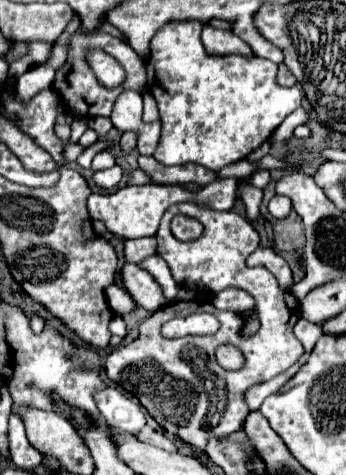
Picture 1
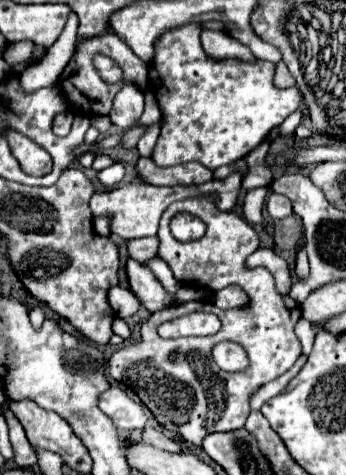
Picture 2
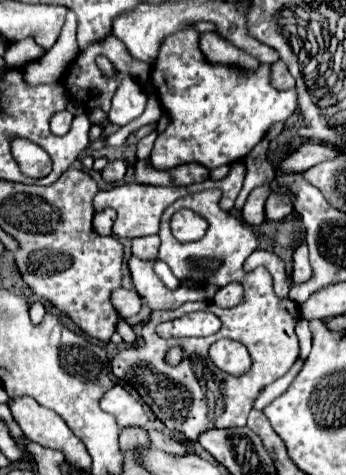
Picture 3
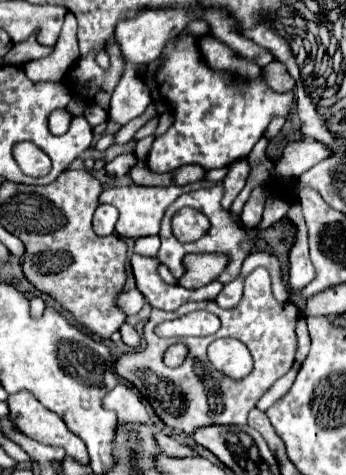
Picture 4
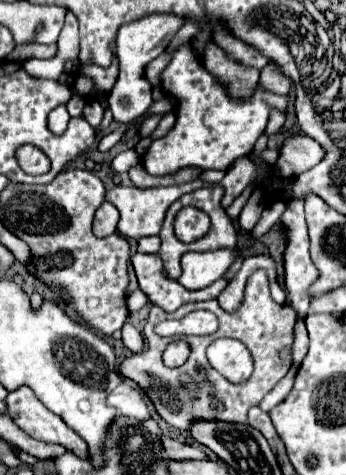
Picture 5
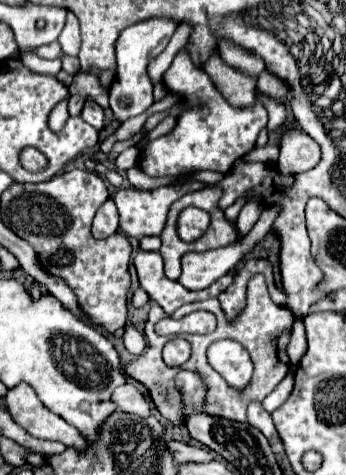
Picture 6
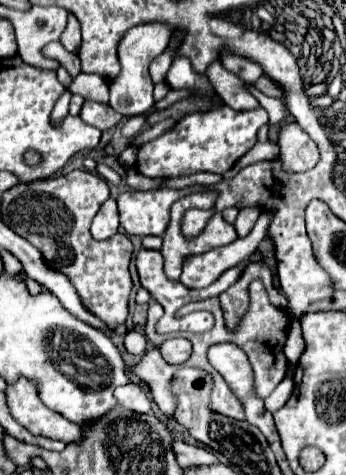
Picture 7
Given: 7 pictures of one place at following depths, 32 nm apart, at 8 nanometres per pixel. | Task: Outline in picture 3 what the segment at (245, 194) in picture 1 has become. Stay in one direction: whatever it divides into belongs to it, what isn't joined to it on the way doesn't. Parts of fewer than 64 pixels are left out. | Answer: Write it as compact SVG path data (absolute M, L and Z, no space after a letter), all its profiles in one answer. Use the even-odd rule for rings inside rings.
M256 188L250 192L242 208L242 220L250 226L260 226L264 222L264 202L270 194L270 188Z

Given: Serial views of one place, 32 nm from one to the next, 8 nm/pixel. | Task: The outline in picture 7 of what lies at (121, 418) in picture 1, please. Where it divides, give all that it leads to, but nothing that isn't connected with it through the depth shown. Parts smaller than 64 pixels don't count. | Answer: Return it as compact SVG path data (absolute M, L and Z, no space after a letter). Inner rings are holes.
M134 382L116 388L114 398L118 400L118 406L122 406L122 408L126 408L130 412L136 412L136 414L148 414L150 412L148 394L140 386L136 386Z

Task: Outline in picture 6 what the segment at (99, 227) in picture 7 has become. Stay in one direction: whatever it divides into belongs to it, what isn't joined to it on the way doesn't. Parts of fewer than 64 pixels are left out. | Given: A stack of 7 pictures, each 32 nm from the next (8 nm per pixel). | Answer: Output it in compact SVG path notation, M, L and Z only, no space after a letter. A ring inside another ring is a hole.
M106 200L96 216L94 216L94 224L92 224L92 234L96 238L106 238L110 234L114 234L118 230L118 210L116 204L112 200Z

